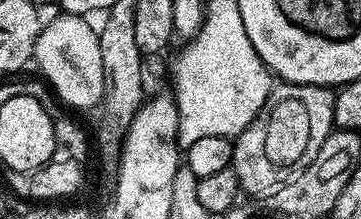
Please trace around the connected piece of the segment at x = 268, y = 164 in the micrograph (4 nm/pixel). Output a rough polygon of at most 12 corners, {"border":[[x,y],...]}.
{"border":[[283,82],[233,142],[240,191],[300,174],[331,135],[335,94]]}

